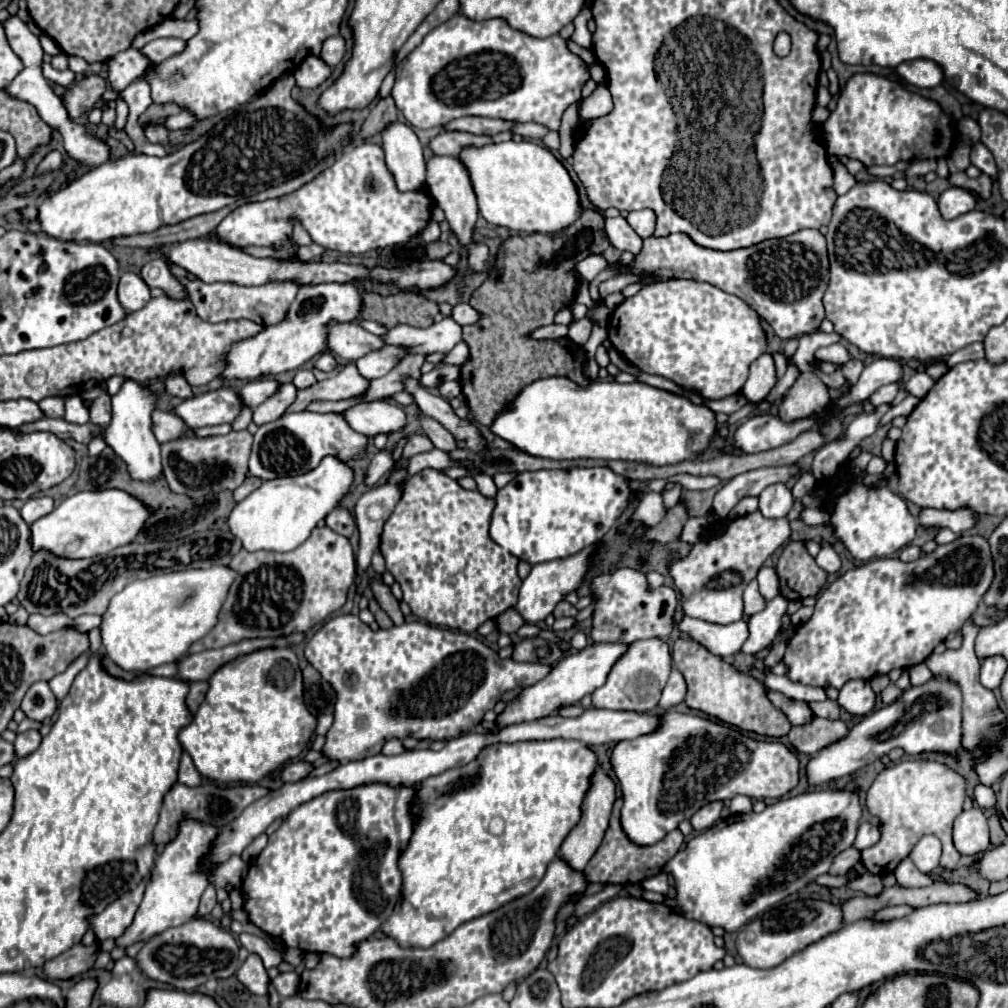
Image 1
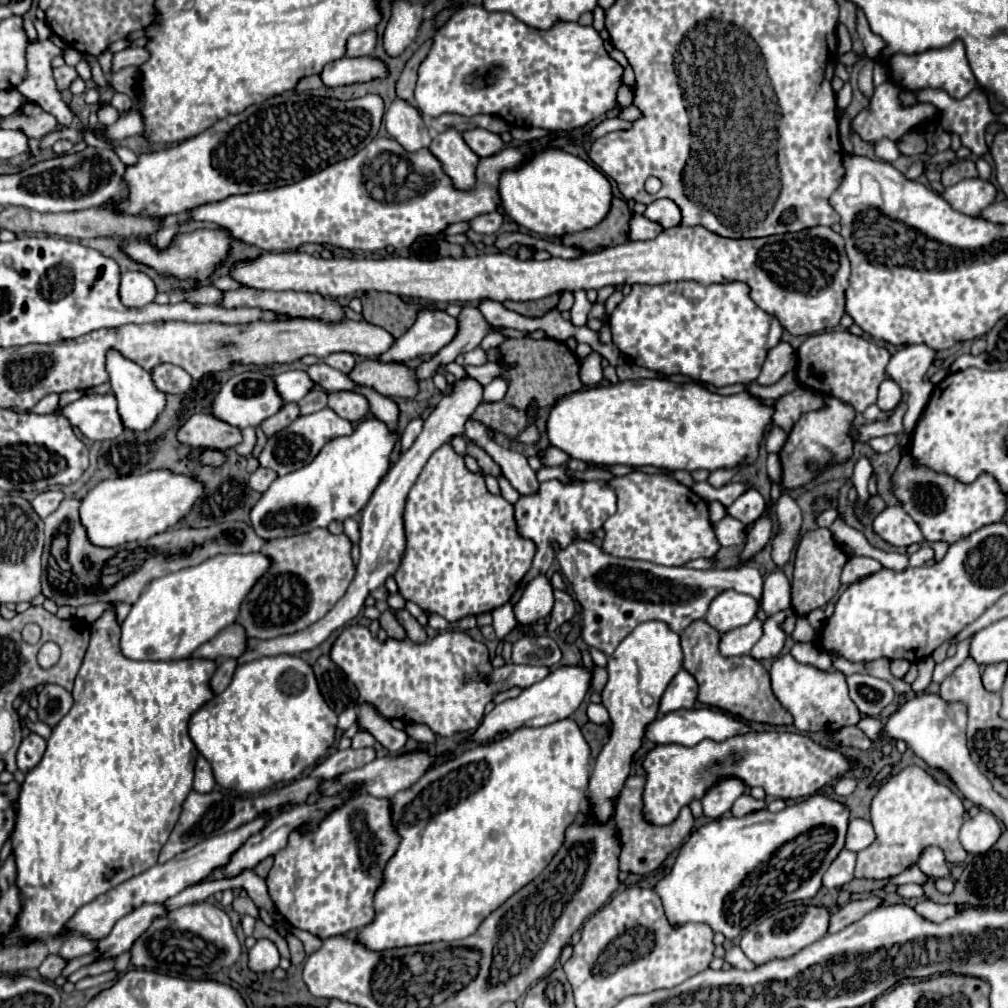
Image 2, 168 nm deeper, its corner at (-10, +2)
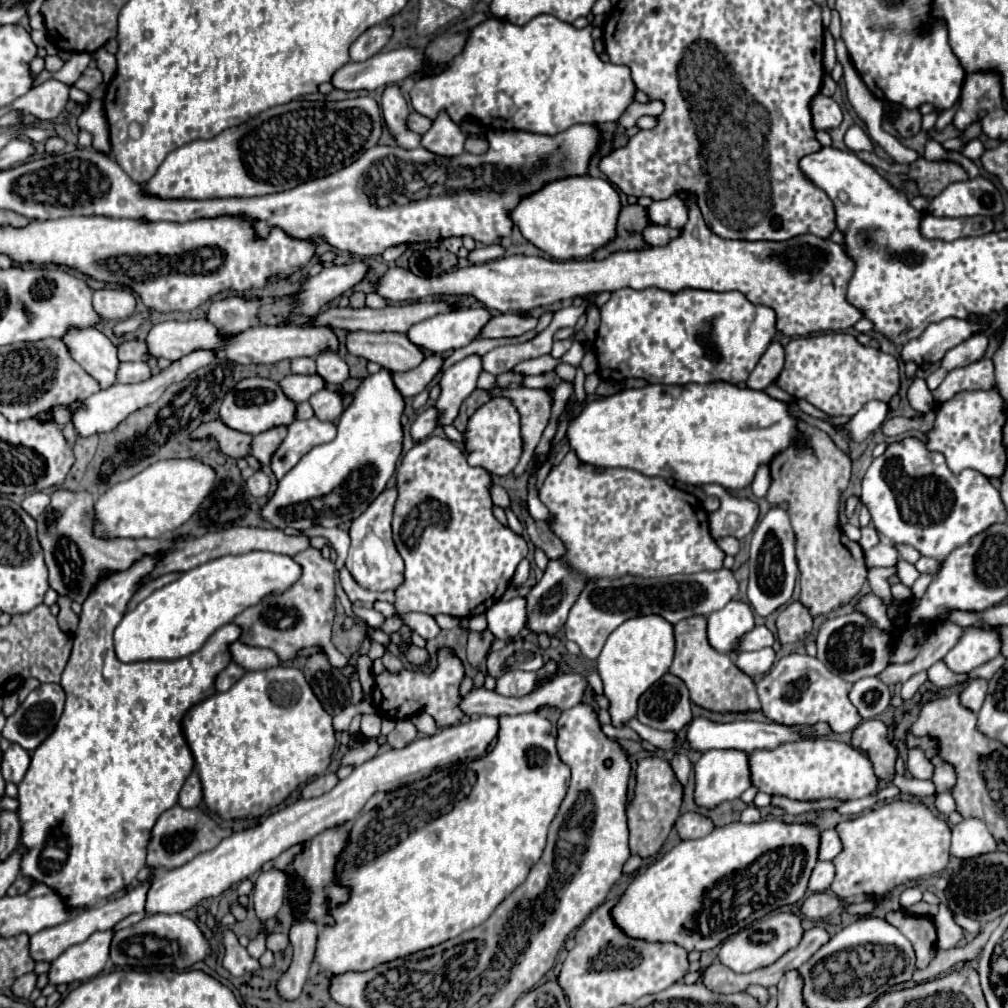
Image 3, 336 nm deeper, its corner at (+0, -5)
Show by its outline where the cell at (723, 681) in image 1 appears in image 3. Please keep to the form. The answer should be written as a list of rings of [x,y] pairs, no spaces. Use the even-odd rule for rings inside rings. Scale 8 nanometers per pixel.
[[[694,615],[690,619],[682,619],[682,623],[674,625],[676,635],[676,655],[670,667],[670,673],[680,677],[690,689],[690,699],[710,711],[754,711],[760,709],[760,701],[756,695],[754,681],[742,673],[730,655],[718,653],[706,639],[706,617]]]

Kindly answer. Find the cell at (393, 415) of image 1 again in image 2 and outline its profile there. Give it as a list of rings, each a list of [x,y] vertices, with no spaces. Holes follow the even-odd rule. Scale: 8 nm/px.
[[[332,392],[332,394],[328,394],[328,408],[332,408],[338,416],[342,416],[354,424],[370,416],[368,400],[364,400],[364,396],[360,396],[358,392]]]

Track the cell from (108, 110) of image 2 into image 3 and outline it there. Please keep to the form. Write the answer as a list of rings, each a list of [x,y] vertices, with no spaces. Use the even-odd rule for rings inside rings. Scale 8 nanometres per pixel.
[[[88,97],[88,105],[86,105],[84,113],[78,117],[78,127],[92,135],[92,149],[96,149],[104,155],[110,151],[108,123],[106,123],[106,115],[104,115],[104,105],[100,99]]]

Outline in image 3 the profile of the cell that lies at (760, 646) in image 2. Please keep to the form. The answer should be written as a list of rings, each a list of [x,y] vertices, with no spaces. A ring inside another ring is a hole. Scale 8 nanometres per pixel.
[[[766,647],[760,651],[742,651],[736,657],[736,667],[748,677],[760,677],[770,671],[774,663],[774,649]]]

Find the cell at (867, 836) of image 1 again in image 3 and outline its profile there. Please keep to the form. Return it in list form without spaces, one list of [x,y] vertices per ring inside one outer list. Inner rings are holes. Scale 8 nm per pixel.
[[[834,829],[822,831],[820,835],[822,835],[822,839],[820,839],[820,847],[818,847],[818,859],[832,861],[842,851],[840,837],[838,837],[838,833]]]

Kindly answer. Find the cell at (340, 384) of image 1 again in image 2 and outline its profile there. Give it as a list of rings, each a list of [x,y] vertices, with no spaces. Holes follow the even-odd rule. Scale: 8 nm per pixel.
[[[362,360],[354,366],[354,370],[348,374],[348,378],[354,384],[364,384],[364,388],[376,388],[382,396],[388,398],[412,398],[418,392],[418,380],[414,378],[414,370],[400,364],[382,364],[378,360]]]

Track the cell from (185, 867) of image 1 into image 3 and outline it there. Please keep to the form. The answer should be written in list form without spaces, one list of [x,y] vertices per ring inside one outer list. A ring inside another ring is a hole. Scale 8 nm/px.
[[[98,931],[90,935],[84,943],[66,949],[56,961],[50,963],[48,983],[74,983],[88,981],[96,977],[108,963],[112,931]]]

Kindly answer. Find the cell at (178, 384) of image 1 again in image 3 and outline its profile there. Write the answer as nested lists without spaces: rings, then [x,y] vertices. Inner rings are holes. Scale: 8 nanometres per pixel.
[[[130,361],[130,363],[120,363],[118,365],[118,379],[116,383],[140,383],[148,379],[150,367],[144,361]]]

